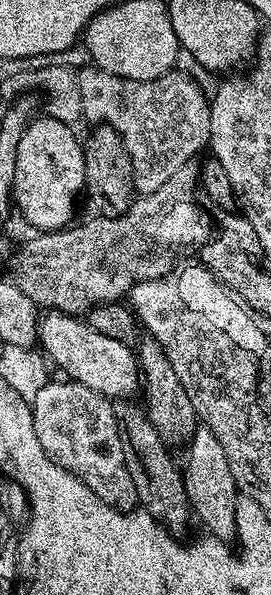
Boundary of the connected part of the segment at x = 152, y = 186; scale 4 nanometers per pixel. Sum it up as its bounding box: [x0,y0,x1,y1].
[78,65,211,195]

